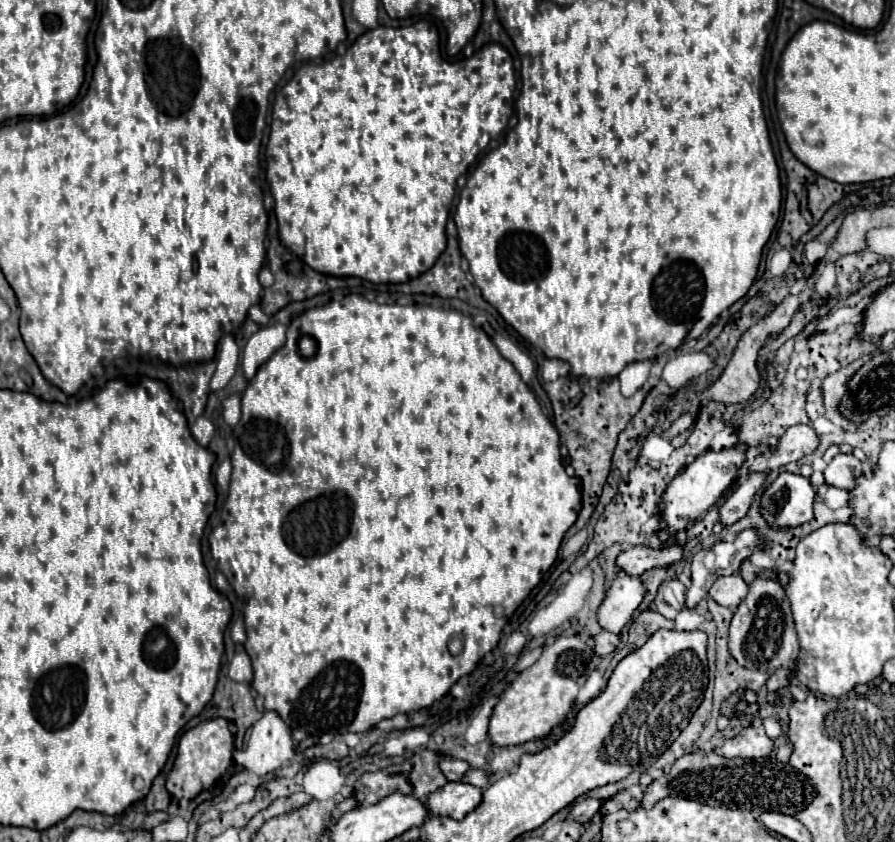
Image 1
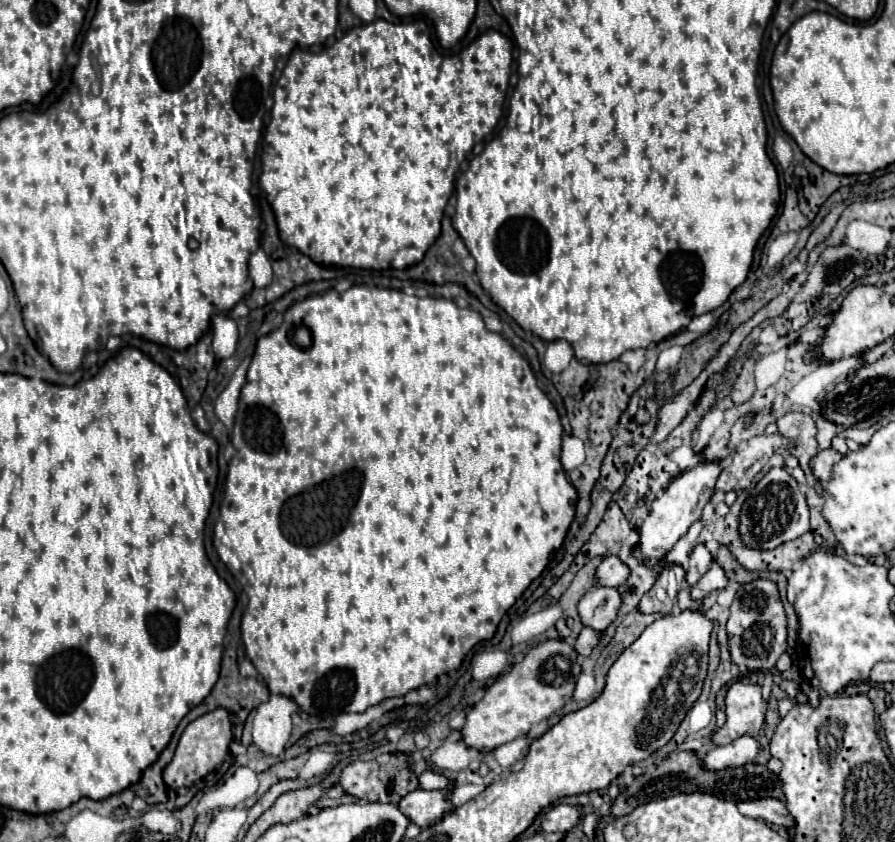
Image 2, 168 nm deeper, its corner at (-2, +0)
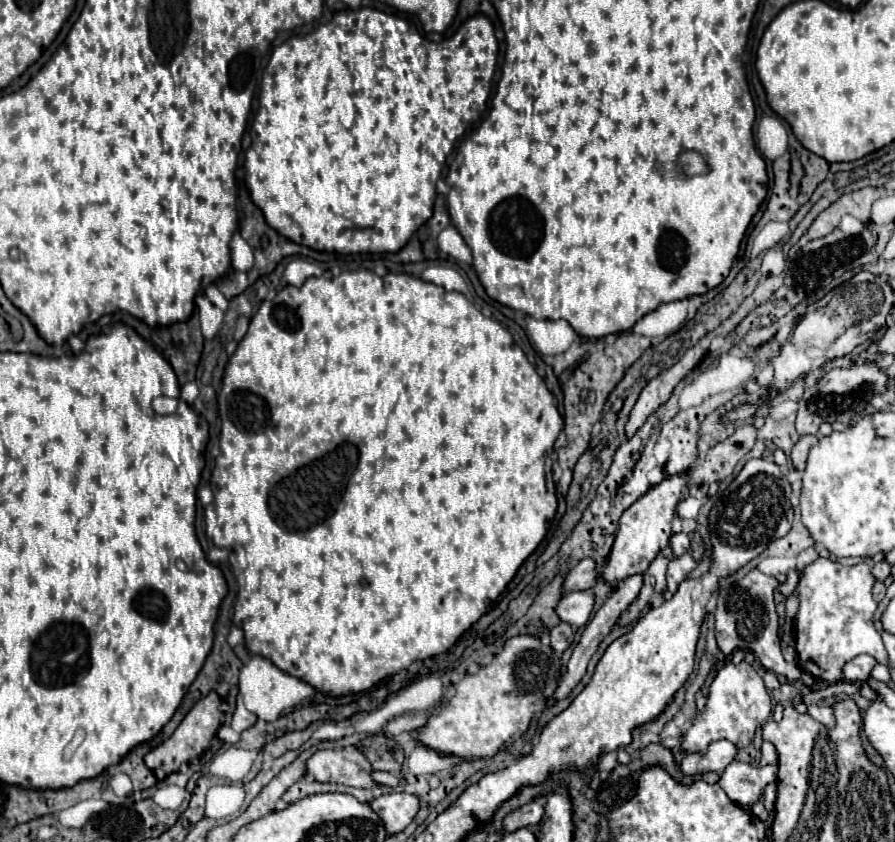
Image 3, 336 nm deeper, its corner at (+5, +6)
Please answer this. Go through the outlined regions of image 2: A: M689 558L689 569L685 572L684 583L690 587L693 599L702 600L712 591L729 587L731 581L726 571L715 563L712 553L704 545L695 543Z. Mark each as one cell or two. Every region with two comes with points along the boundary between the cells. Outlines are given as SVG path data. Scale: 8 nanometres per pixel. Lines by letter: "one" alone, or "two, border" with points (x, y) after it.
A: two, border (714, 561), (695, 585), (690, 588)

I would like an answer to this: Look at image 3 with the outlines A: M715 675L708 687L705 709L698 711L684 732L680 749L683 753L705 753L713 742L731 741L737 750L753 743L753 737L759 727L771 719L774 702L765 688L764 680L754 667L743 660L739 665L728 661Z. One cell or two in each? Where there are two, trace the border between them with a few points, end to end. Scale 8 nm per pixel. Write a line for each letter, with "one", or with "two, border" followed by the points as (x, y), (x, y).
A: one

